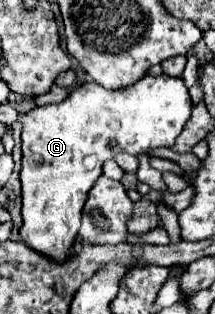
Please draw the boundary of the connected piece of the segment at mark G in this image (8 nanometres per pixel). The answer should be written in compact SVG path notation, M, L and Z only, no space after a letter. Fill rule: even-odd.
M144 76L136 84L122 90L106 90L100 84L88 82L78 86L70 96L58 104L36 106L28 114L20 116L22 122L21 150L22 167L20 171L22 195L22 226L20 236L26 246L38 254L52 260L68 260L72 256L74 238L80 230L82 206L88 198L90 188L102 174L104 160L118 152L128 152L132 156L148 154L152 148L170 148L176 136L182 132L184 124L192 114L192 100L184 80L178 76Z

